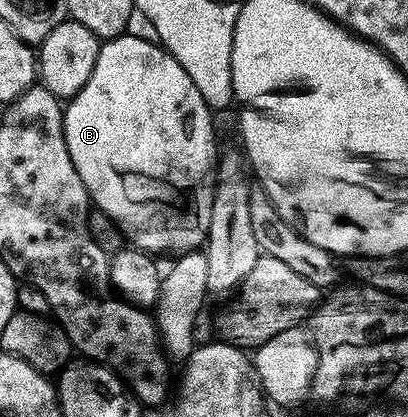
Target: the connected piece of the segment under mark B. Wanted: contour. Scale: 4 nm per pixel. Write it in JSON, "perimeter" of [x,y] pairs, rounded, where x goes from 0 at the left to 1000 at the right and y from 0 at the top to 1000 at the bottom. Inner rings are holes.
{"perimeter":[[[311,79],[250,98],[248,122],[233,144],[233,163],[223,163],[223,182],[213,182],[213,201],[203,201],[203,211],[181,235],[167,237],[154,271],[159,276],[154,317],[159,319],[164,365],[174,374],[174,393],[184,393],[184,412],[194,412],[194,432],[203,432],[225,492],[235,501],[250,504],[282,535],[297,556],[299,573],[319,592],[350,600],[368,614],[387,614],[385,609],[441,614],[480,602],[500,583],[517,528],[527,400],[534,384],[534,372],[522,369],[525,276],[498,235],[488,230],[488,211],[478,211],[478,201],[458,185],[458,173],[449,173],[439,144],[429,144],[429,134],[412,129],[382,98],[363,101]]]}

